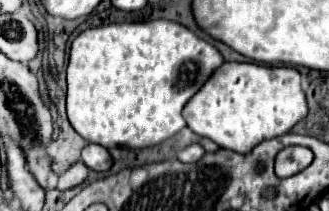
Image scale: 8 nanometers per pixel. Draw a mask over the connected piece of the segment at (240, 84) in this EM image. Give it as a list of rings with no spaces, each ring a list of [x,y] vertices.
[[[223,62],[185,104],[183,118],[195,134],[217,142],[221,148],[249,154],[259,142],[289,132],[299,118],[305,118],[305,110],[301,74],[295,68]]]

